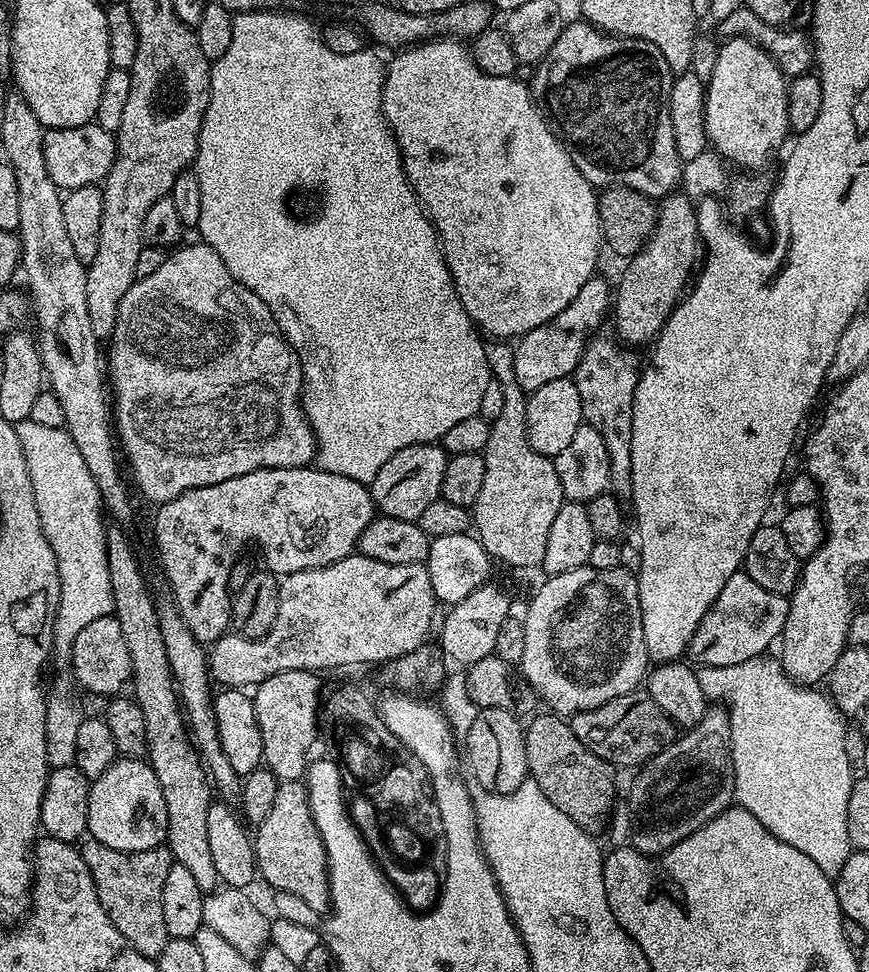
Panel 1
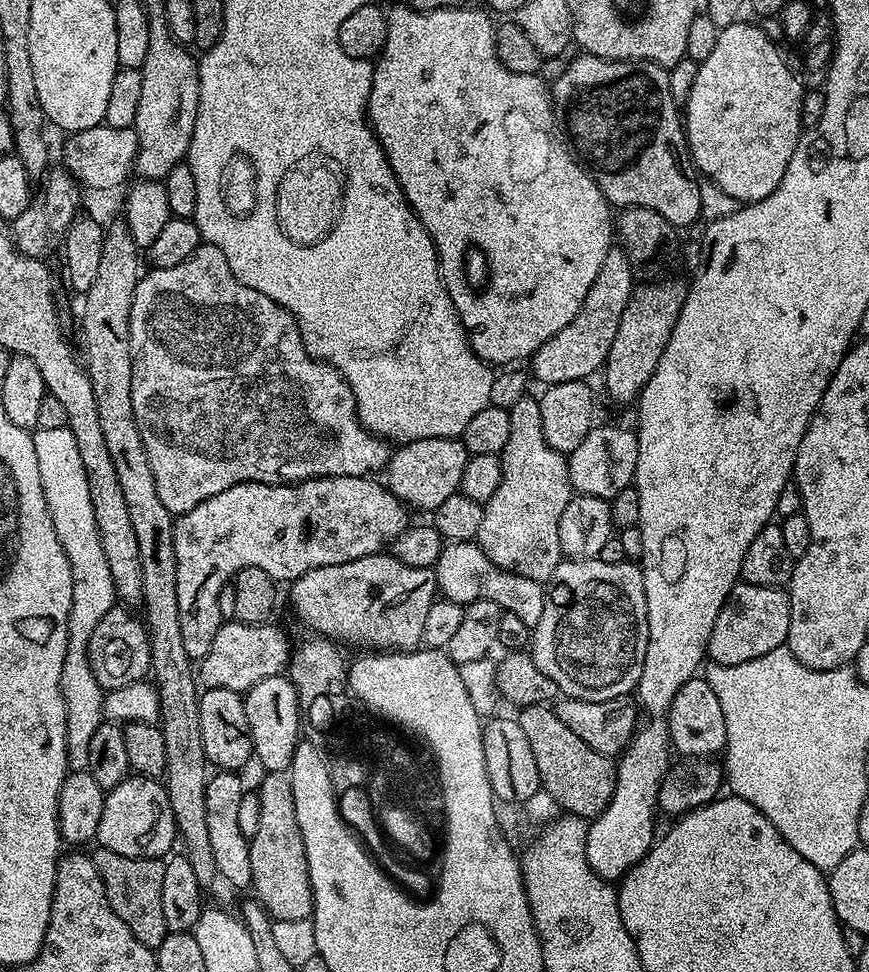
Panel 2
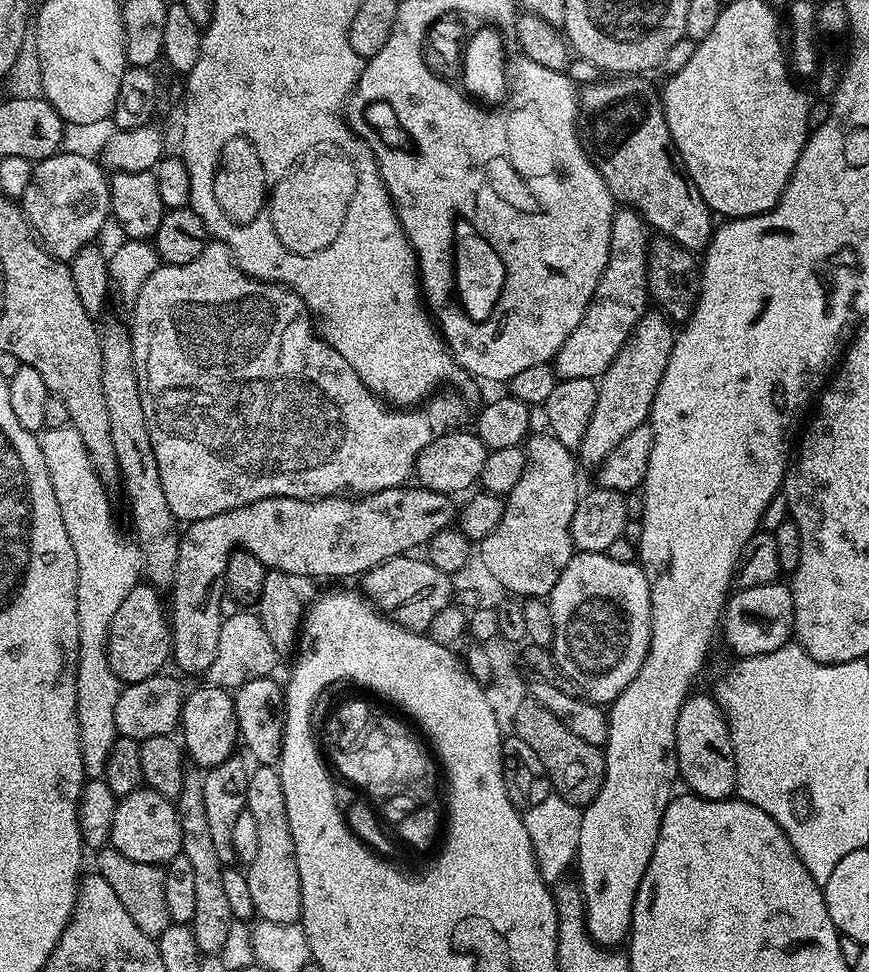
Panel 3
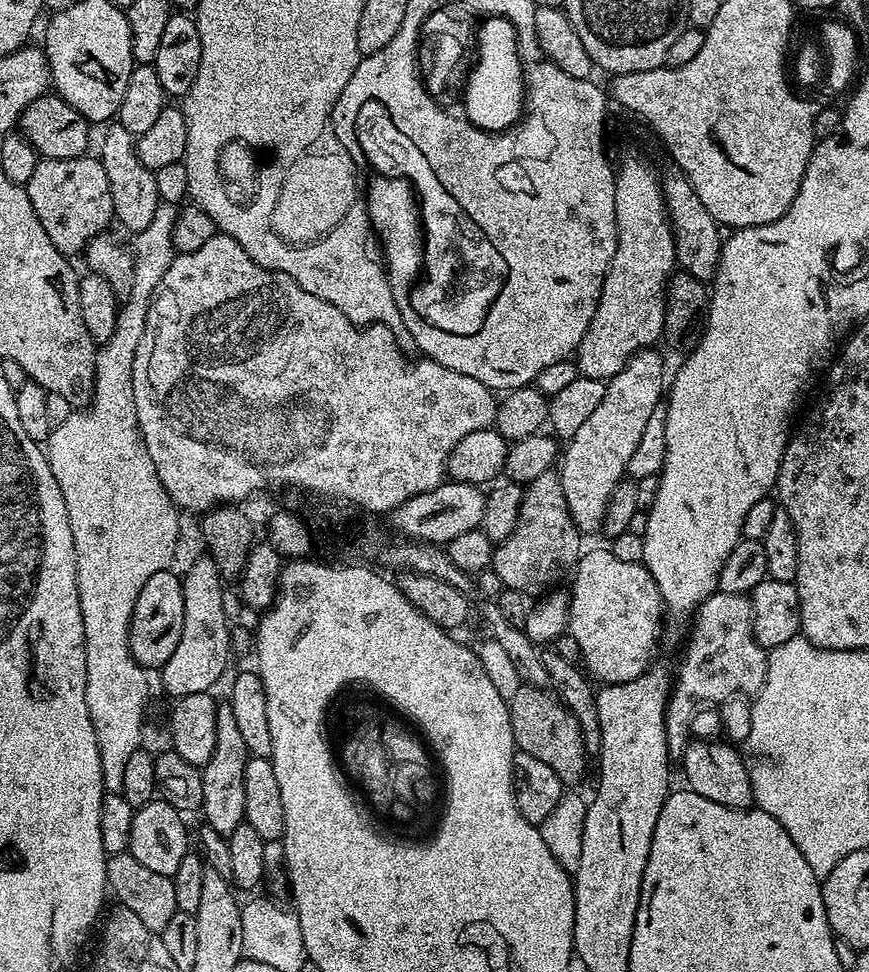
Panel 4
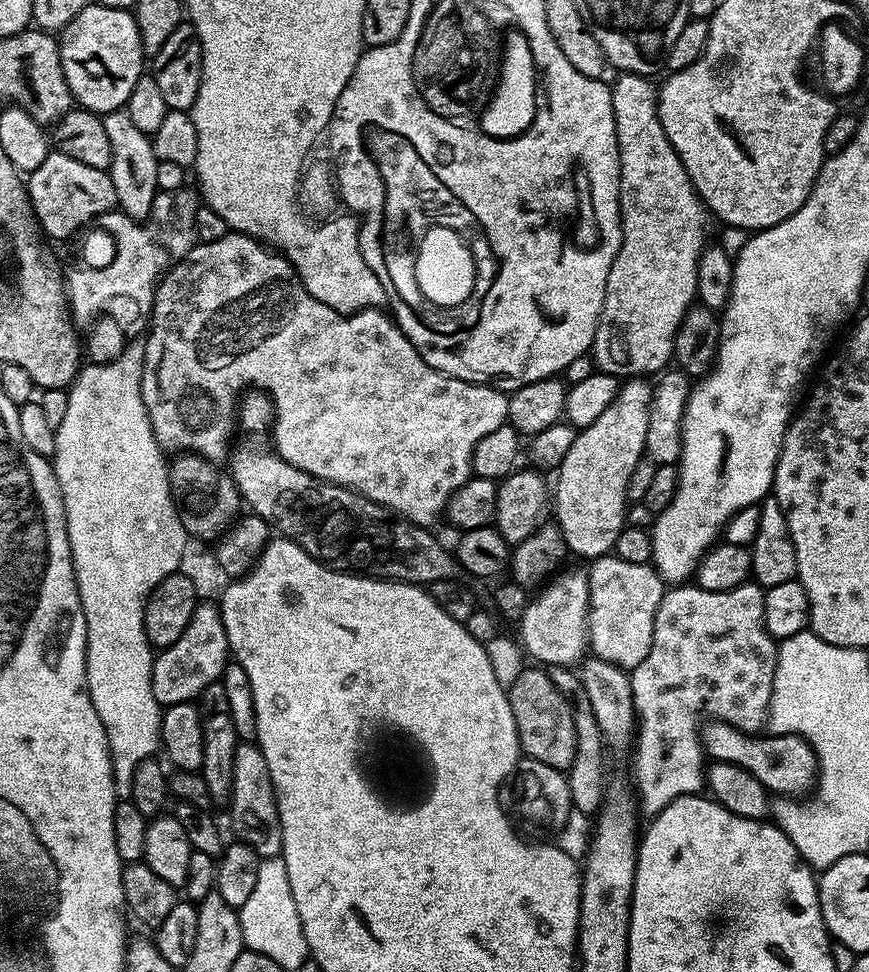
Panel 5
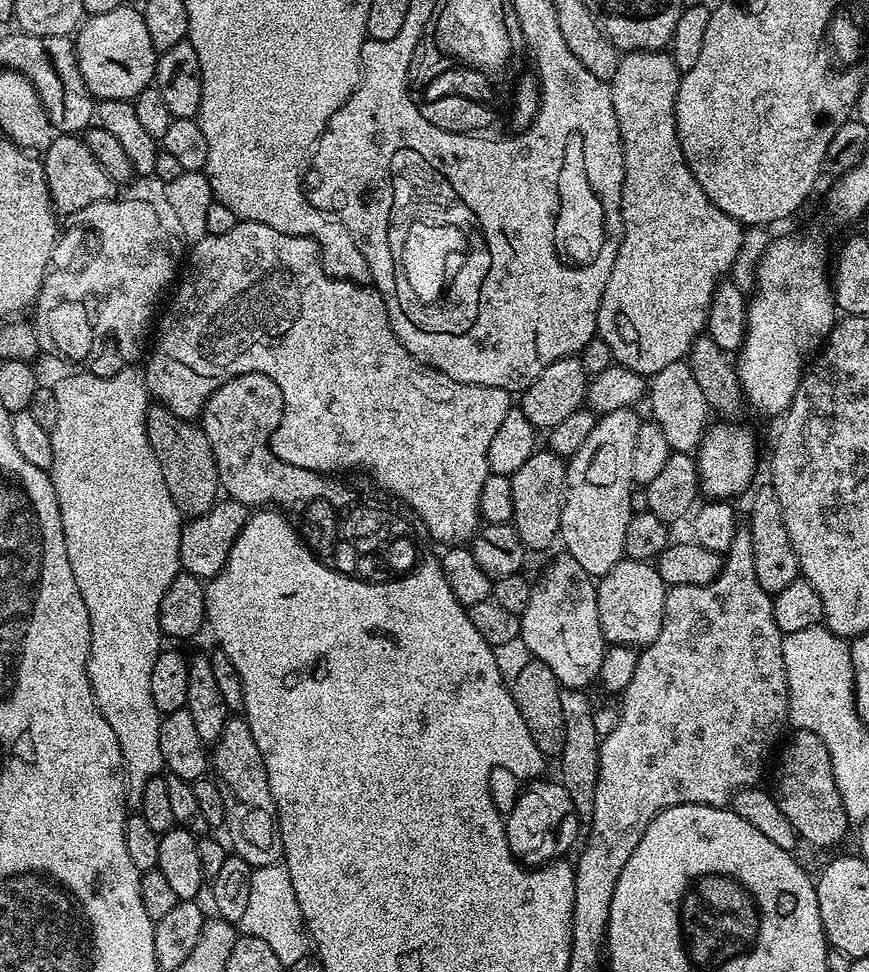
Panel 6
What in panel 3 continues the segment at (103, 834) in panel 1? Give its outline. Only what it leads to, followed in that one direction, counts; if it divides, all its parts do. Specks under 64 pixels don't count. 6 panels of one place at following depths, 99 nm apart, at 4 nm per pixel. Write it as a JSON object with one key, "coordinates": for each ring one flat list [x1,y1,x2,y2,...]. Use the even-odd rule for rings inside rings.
{"coordinates":[[147,786,135,788,129,796,119,797,114,810,110,844,126,854,126,858,134,858,134,862,150,862,161,866,170,863,174,857,181,855,175,803]]}

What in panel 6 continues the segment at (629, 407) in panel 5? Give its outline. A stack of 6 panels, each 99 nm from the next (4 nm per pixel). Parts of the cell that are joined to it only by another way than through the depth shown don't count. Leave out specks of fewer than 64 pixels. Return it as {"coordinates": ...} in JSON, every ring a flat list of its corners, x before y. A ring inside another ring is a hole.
{"coordinates":[[623,408,599,417,586,442,582,442,580,449,567,461,568,473,558,540,561,545,564,543,563,551,572,555,586,570,586,574,593,578,604,576,610,570,614,570,618,561,625,559,626,526,633,514,630,494,634,490,632,478,634,442,638,442,638,430,642,423,642,417,638,413,636,408]]}

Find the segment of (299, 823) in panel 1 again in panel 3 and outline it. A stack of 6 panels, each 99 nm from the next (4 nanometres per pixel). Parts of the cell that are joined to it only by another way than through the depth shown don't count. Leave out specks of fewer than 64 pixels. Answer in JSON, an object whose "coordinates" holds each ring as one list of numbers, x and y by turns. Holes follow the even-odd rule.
{"coordinates":[[256,764,249,771,246,811,254,817,258,829,258,851,254,862,246,865,250,898,254,898,256,916,266,922,295,924,299,921,302,910,302,886,298,874,298,862,294,854,294,838,290,834,290,822,286,818,286,798,282,798,279,767]]}

